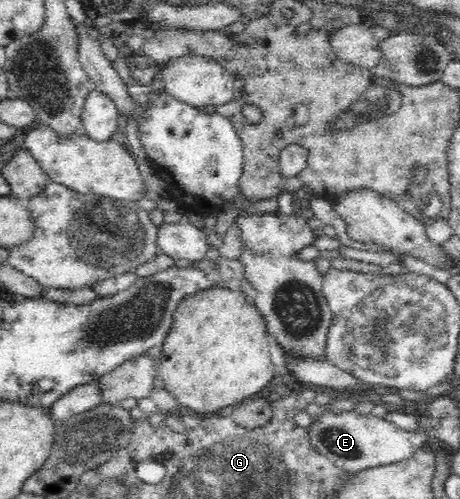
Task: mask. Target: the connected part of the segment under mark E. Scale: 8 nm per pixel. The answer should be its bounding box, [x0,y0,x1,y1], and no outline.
[310,409,428,475]

